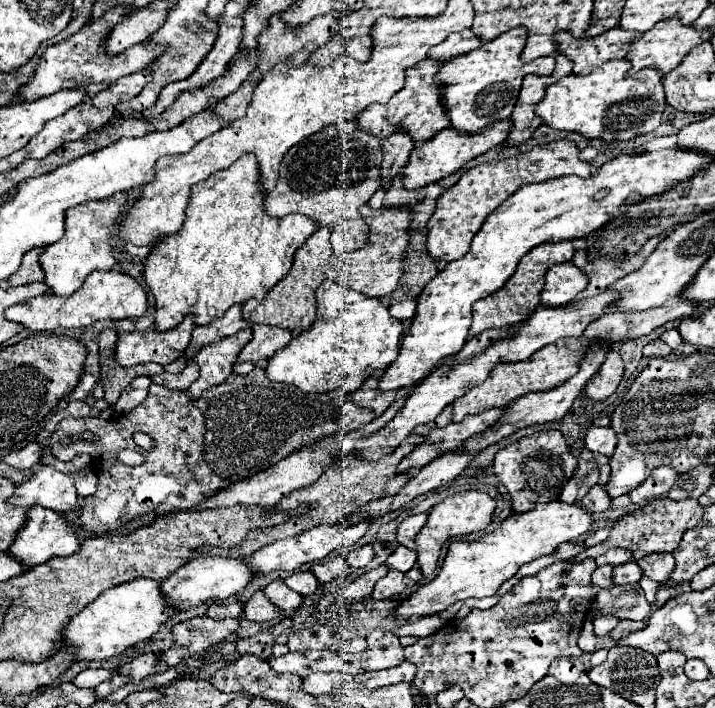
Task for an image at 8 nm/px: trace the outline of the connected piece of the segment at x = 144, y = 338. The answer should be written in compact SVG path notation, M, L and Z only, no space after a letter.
M188 315L188 317L184 317L184 321L178 327L174 327L170 331L164 331L164 333L160 333L156 329L148 329L146 333L138 333L138 331L120 333L116 349L114 349L114 359L122 367L132 367L132 365L148 363L148 361L158 363L158 365L168 365L168 363L176 361L184 353L184 349L188 347L192 329L194 329L194 321L192 321L192 315Z

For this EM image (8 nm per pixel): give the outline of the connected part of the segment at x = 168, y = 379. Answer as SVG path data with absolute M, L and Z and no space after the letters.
M192 361L190 367L186 367L186 369L184 369L182 373L178 373L178 375L160 373L160 375L152 375L150 379L152 379L152 383L156 383L156 385L168 387L170 391L182 391L182 389L188 389L188 387L198 379L198 367L196 367L196 363Z

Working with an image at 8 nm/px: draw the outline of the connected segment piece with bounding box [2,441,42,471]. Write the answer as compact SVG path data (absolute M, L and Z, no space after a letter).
M34 441L34 443L26 445L26 447L20 449L20 451L8 453L2 461L4 461L6 465L14 467L14 469L22 469L22 471L24 471L24 469L32 469L32 467L40 461L40 455L42 455L40 445Z

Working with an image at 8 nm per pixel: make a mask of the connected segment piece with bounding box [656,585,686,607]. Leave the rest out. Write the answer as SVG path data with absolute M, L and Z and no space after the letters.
M662 585L662 587L660 587L660 591L658 591L656 605L658 605L658 607L662 607L670 597L684 593L684 589L686 589L686 587L670 587L670 585Z

